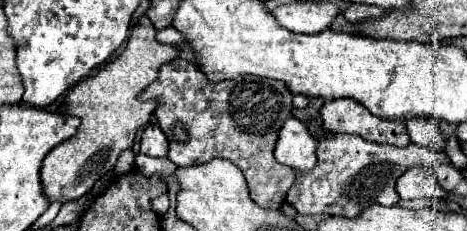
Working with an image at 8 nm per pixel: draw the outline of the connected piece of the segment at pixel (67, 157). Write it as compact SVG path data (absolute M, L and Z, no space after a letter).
M141 16L131 30L125 50L113 62L105 64L95 76L89 76L83 82L79 82L65 96L65 102L59 108L59 112L67 116L77 116L81 124L75 136L55 146L55 150L51 150L51 154L47 154L47 158L43 160L41 182L45 194L49 196L49 202L63 204L77 200L83 194L87 194L105 172L113 170L119 152L133 146L135 132L141 126L149 124L157 106L153 100L137 100L137 94L157 78L159 68L165 62L171 62L177 56L179 50L175 46L159 44L155 40L153 24L147 16Z

